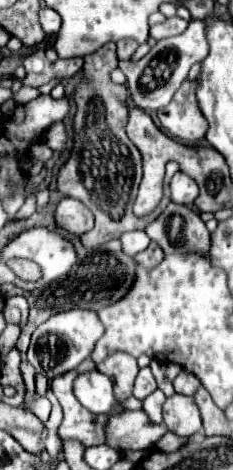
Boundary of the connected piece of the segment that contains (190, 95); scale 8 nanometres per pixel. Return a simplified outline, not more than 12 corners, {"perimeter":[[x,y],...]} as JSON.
{"perimeter":[[185,80],[157,118],[185,146],[205,138],[207,122]]}

